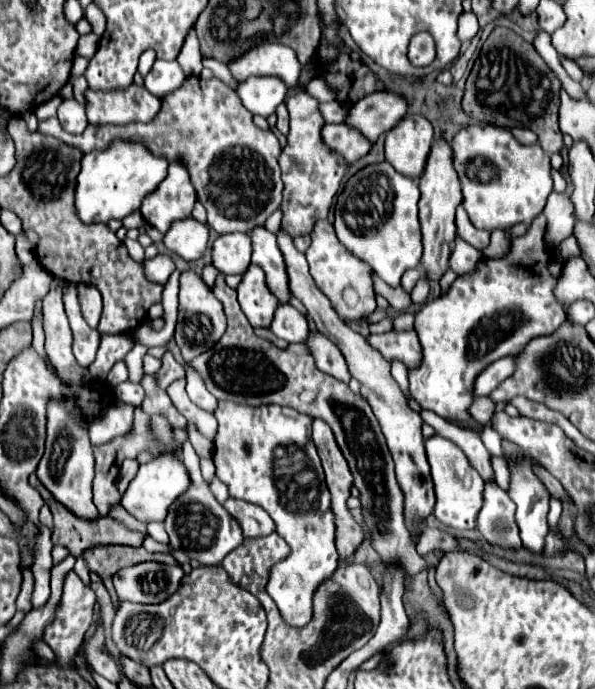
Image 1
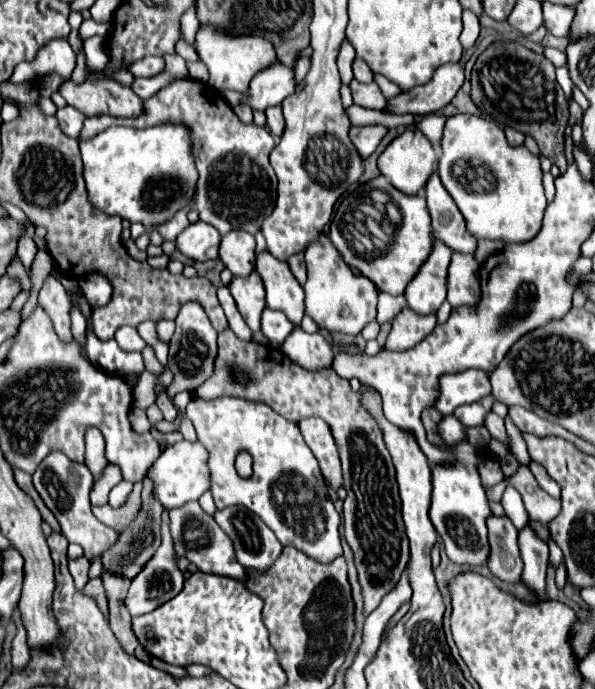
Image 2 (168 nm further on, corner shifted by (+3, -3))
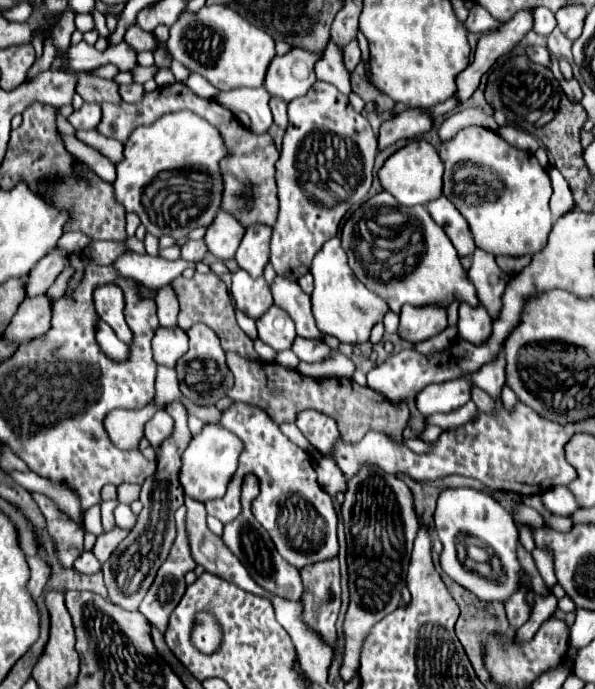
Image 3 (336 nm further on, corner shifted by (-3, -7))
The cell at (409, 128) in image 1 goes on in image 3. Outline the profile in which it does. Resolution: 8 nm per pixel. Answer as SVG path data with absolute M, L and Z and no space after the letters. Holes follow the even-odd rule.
M414 140L414 142L406 144L404 148L400 148L398 152L394 152L384 162L384 166L378 172L378 180L380 180L382 188L398 200L398 204L412 208L418 204L428 204L442 194L442 172L444 172L444 164L436 152L436 148L432 144L428 144L426 140Z

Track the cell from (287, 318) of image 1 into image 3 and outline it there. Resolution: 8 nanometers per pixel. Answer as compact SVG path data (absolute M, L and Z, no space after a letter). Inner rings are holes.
M272 306L264 316L260 316L260 320L256 320L256 328L258 338L276 352L288 350L296 338L292 318L282 308L276 306Z

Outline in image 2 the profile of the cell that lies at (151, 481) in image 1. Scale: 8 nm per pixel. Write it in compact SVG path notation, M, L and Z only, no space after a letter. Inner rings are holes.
M182 440L174 446L168 446L162 456L148 468L146 478L152 482L152 496L162 504L164 510L178 508L190 500L198 500L204 490L210 486L210 470L206 464L206 448L200 442Z

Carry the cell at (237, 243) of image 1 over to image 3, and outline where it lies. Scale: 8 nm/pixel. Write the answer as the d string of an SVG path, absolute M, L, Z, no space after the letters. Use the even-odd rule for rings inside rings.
M252 224L246 228L244 240L236 252L236 262L250 276L258 278L270 260L270 236L272 228L266 224Z

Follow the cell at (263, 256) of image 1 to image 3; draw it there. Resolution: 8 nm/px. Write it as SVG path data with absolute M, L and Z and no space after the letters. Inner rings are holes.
M276 276L272 284L272 294L274 294L274 304L284 308L294 320L298 336L322 340L322 334L316 328L316 322L312 316L310 296L300 290L296 280L282 280L280 276Z

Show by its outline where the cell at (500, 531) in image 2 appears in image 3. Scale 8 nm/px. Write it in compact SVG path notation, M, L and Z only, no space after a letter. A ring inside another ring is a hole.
M524 586L520 588L520 592L516 592L516 596L512 596L512 600L508 600L504 604L506 608L506 616L508 616L508 622L514 630L520 628L520 624L524 624L524 620L530 618L530 610L528 610L528 604L524 600Z

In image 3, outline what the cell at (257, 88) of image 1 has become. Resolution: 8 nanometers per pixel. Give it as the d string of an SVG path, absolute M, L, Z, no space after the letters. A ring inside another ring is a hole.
M292 48L284 56L274 56L266 72L264 88L286 102L304 96L316 82L314 64L320 58L322 52L308 52L302 48Z

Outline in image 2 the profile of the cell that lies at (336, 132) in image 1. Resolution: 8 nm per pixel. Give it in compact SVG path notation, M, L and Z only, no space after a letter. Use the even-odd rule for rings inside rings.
M352 126L350 128L350 140L356 146L362 160L366 160L380 144L382 136L386 134L384 126Z

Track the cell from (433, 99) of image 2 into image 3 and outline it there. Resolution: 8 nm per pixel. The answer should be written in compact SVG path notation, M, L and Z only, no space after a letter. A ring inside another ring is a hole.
M520 10L512 20L502 24L498 30L482 34L482 38L478 40L474 62L464 72L460 72L456 82L458 84L456 96L462 102L476 92L480 78L492 68L492 64L498 58L510 54L520 44L520 40L532 30L532 24L534 24L532 10Z

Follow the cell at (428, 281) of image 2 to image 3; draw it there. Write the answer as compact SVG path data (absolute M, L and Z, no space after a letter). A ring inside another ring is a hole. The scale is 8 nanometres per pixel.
M408 304L402 308L398 328L402 340L418 344L442 330L446 330L446 312L440 312L440 308L412 308Z

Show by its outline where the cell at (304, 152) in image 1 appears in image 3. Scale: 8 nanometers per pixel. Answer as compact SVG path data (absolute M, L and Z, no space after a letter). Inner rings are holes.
M316 80L314 86L300 98L294 98L290 104L288 104L288 128L286 128L286 134L284 134L284 140L282 140L282 152L280 152L280 160L276 162L276 184L278 184L278 200L280 200L280 214L278 214L278 222L274 226L274 232L272 232L272 252L270 252L270 262L276 270L278 276L284 276L284 278L300 278L304 274L310 272L310 264L312 264L312 258L316 256L316 252L322 248L322 244L330 238L334 238L338 234L338 228L340 228L340 222L342 218L352 212L356 206L360 208L366 200L368 200L368 190L370 190L370 184L372 184L372 166L374 166L374 158L378 154L378 140L376 140L376 134L372 132L370 128L370 122L354 112L354 108L350 106L348 102L348 96L340 94L332 84L328 82L322 82L322 80Z

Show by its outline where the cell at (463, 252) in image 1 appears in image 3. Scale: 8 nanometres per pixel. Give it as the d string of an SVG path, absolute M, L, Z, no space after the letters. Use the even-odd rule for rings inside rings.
M460 304L460 320L458 320L458 336L470 344L484 344L492 334L492 320L484 306L468 308L468 304Z

